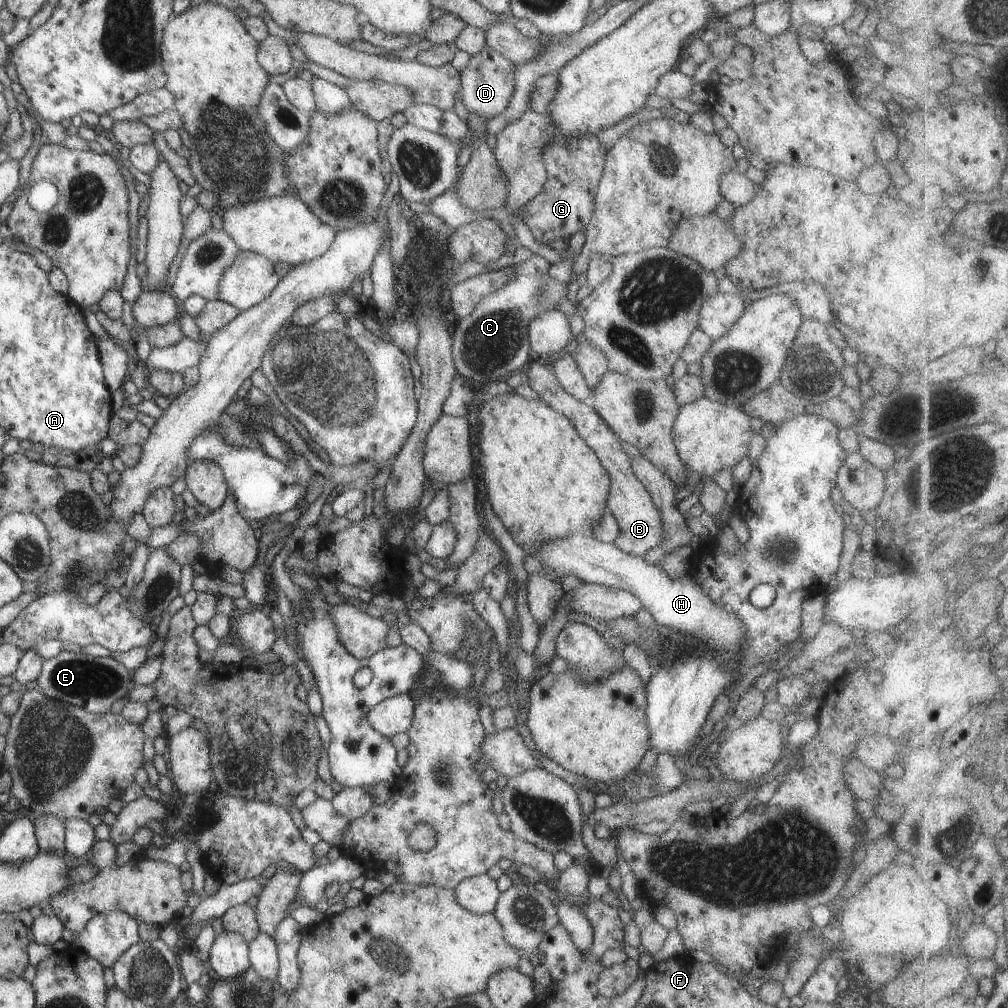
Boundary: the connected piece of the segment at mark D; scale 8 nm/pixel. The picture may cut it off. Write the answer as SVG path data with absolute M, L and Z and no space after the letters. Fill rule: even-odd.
M483 45L477 54L470 55L468 64L460 71L461 102L469 113L487 118L504 110L514 91L514 64L499 52Z

